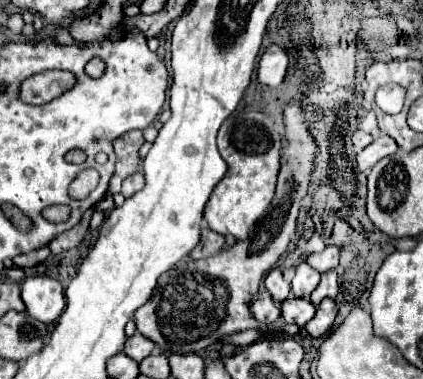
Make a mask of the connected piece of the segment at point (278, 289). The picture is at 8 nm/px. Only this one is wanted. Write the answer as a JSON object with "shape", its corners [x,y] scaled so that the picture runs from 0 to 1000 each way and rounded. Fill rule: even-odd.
{"shape":[[[645,710],[645,715],[631,726],[626,757],[631,757],[631,768],[641,773],[641,784],[645,784],[645,794],[650,794],[655,805],[664,805],[664,799],[688,778],[688,757],[683,757],[683,747],[669,736],[664,710]]]}

